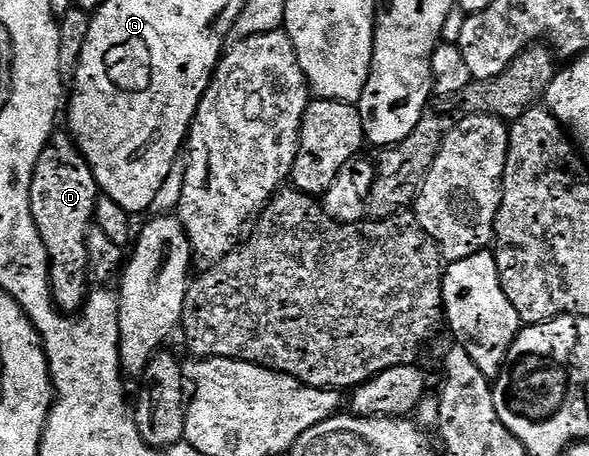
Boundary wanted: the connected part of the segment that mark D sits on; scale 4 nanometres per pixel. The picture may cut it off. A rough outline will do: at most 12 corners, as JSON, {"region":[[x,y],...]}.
{"region":[[68,133],[49,138],[29,203],[62,312],[91,290],[99,187]]}

